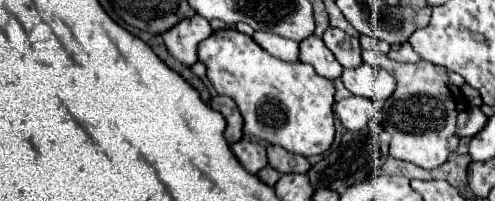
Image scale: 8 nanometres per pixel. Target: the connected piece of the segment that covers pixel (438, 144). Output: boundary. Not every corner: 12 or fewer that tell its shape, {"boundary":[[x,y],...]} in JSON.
{"boundary":[[363,61],[389,71],[381,107],[389,155],[435,169],[459,145],[459,97],[445,67]]}

